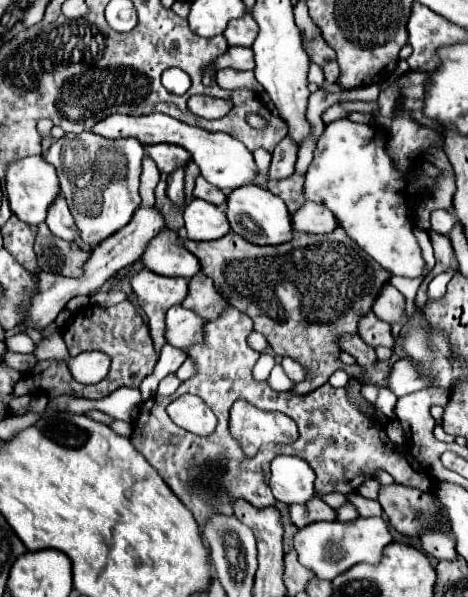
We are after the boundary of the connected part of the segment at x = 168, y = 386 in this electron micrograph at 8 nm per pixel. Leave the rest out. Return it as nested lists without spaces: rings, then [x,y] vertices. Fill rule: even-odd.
[[[170,374],[166,380],[160,382],[160,386],[158,386],[158,394],[162,394],[162,396],[170,396],[170,394],[176,392],[176,388],[178,388],[180,384],[182,384],[182,380],[178,380],[176,374]]]

